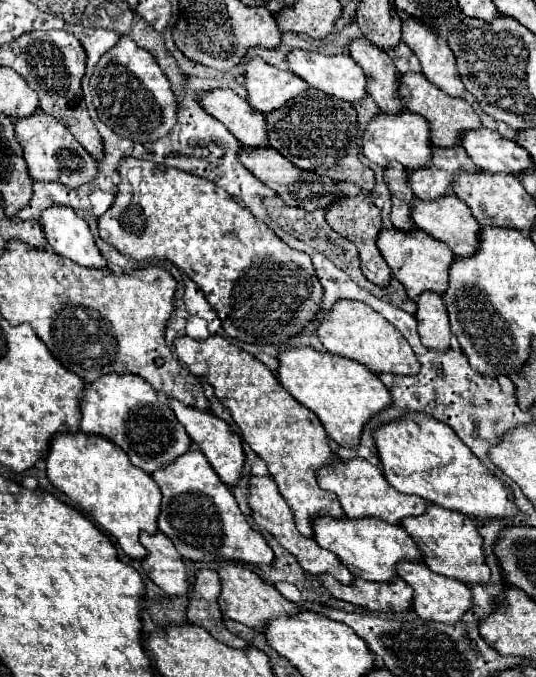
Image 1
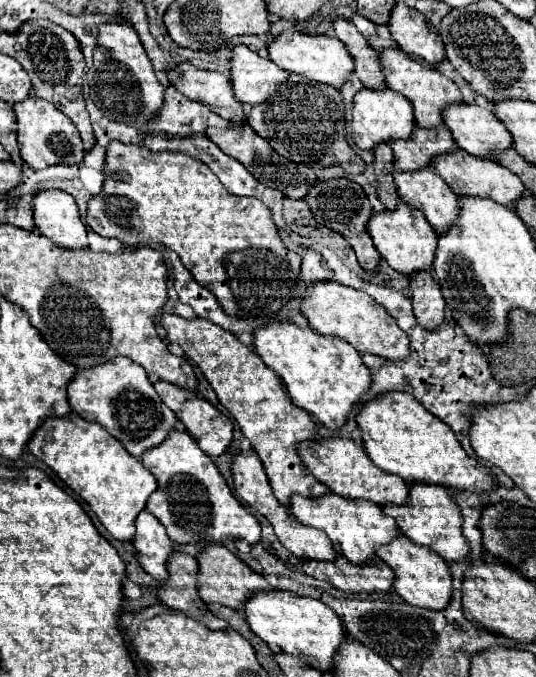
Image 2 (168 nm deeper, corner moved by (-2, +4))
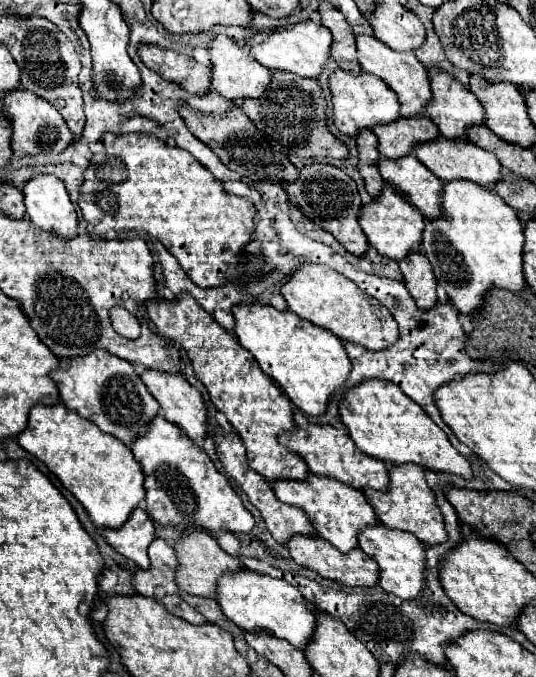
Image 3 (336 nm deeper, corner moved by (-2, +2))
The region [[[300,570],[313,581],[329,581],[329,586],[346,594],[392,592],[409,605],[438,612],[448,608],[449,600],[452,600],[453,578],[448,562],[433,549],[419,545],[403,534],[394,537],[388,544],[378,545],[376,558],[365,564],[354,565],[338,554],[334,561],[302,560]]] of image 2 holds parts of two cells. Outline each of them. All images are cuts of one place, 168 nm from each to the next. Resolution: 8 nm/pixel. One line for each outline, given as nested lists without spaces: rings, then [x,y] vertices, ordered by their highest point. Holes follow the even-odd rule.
[[[401,534],[388,544],[378,545],[376,557],[380,557],[392,569],[394,573],[392,593],[401,597],[404,602],[438,612],[448,608],[449,600],[452,600],[452,573],[448,562],[442,560],[433,549],[419,545]]]
[[[338,554],[334,561],[302,560],[300,570],[313,581],[329,581],[329,586],[346,594],[386,593],[393,588],[394,573],[380,557],[354,565]]]

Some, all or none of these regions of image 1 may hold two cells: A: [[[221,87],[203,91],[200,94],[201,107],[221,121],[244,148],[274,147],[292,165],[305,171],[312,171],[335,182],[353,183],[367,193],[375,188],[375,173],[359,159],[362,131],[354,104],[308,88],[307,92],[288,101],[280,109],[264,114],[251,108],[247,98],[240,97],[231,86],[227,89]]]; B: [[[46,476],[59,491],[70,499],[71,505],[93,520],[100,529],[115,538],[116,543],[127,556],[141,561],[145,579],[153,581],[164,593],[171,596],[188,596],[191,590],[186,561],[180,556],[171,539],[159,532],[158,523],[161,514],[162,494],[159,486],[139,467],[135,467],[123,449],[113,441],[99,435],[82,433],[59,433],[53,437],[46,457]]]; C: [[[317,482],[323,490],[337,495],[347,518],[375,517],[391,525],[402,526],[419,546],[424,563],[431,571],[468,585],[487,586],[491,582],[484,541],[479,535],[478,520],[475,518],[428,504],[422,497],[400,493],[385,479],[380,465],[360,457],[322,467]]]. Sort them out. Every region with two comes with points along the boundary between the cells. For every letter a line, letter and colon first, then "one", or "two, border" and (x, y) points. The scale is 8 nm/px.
A: two, border (265, 114), (267, 139), (270, 146)
B: two, border (158, 532), (143, 531), (139, 535), (140, 542), (146, 550), (146, 555), (141, 561)
C: two, border (428, 504), (421, 514), (403, 518), (400, 521), (401, 525)

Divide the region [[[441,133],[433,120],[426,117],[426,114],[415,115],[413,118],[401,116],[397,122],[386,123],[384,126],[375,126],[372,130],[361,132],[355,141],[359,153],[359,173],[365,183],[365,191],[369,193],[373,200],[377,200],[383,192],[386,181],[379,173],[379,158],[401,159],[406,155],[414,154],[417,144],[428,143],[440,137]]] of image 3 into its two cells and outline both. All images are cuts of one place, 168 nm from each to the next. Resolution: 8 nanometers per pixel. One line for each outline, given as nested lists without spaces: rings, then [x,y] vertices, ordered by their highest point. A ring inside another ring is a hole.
[[[426,114],[413,118],[401,116],[397,122],[375,126],[372,133],[378,140],[380,158],[394,160],[414,154],[417,144],[428,143],[441,135],[437,125]]]
[[[366,130],[361,132],[355,141],[359,153],[359,173],[365,183],[365,191],[373,197],[373,200],[377,200],[386,185],[386,181],[379,173],[380,154],[377,137],[372,130]]]

